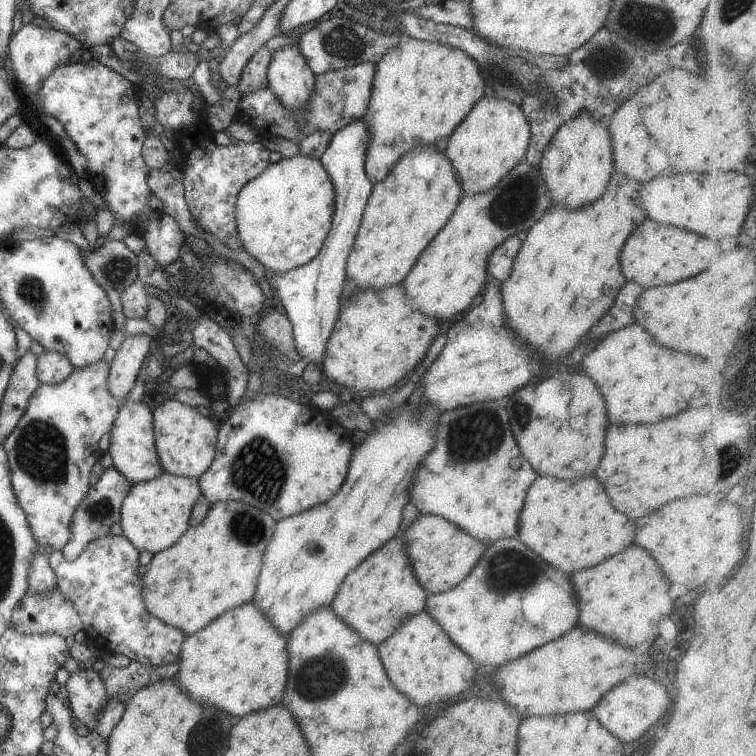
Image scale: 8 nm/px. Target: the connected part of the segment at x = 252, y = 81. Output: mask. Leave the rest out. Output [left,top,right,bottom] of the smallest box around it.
[236,46,272,95]

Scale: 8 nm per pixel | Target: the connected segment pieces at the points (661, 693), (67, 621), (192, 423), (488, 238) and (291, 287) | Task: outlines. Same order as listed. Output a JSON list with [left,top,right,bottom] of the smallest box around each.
[[593,674,669,743],[10,587,84,640],[152,399,217,478],[402,158,551,322],[270,118,372,367]]

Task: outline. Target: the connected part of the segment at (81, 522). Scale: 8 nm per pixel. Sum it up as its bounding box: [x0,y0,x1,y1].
[61,466,131,561]

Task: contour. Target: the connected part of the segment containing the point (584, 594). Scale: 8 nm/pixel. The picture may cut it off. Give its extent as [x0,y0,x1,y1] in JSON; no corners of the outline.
[569,546,671,647]

